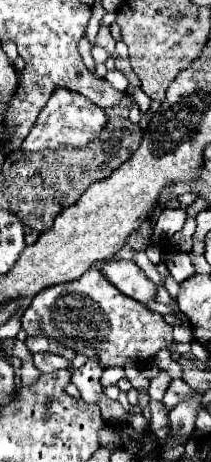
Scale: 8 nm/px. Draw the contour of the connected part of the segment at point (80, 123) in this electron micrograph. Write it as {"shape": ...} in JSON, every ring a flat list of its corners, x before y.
{"shape":[[55,90,53,96,49,98,49,102,45,104,45,110,41,110,41,114,37,116,37,122,33,124,33,130,25,138,21,150,39,152,45,148,57,150,63,146,85,148,91,140,95,140,99,136,99,132,105,128,105,124,107,124,105,112,99,106,95,106,93,102,89,102,85,96,73,94,71,90]]}

